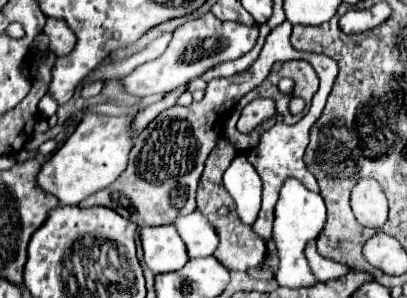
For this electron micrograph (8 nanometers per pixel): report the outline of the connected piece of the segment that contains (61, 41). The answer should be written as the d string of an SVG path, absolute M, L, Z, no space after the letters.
M47 18L45 34L49 36L49 48L51 48L57 56L67 56L67 54L73 50L75 42L77 42L73 30L67 26L65 20Z

